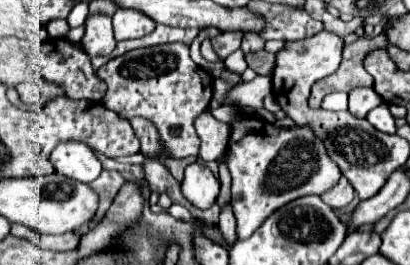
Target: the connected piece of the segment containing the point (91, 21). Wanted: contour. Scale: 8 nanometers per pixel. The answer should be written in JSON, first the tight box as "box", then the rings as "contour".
{"box":[81,16,117,58],"contour":[[[87,16],[85,20],[85,36],[81,40],[85,52],[95,58],[95,56],[109,56],[113,48],[117,46],[113,38],[113,28],[111,28],[111,18],[109,16]]]}

